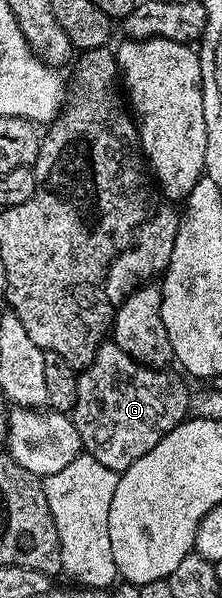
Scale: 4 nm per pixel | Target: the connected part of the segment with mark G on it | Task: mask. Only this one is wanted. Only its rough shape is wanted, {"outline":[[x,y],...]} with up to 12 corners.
{"outline":[[103,343],[69,413],[122,474],[188,419],[188,381]]}

